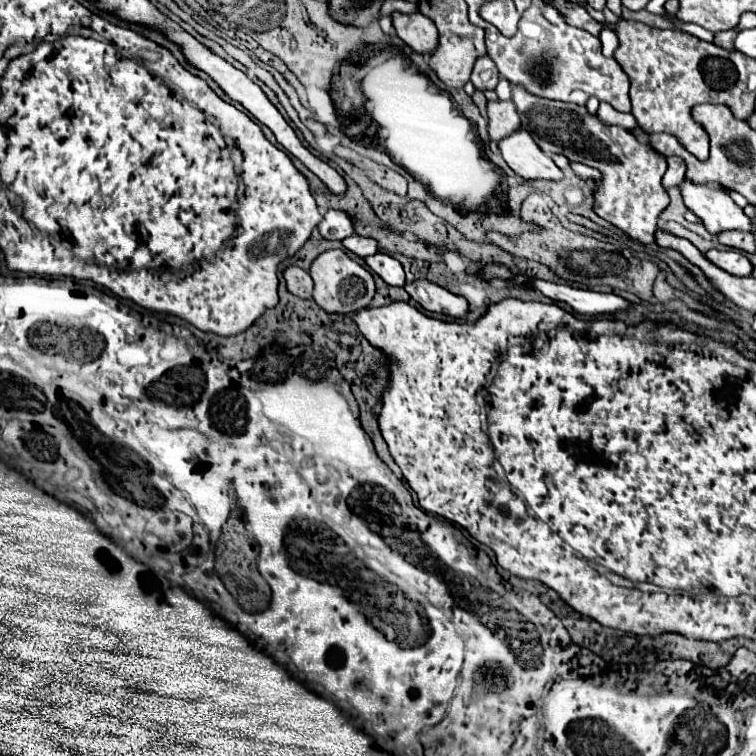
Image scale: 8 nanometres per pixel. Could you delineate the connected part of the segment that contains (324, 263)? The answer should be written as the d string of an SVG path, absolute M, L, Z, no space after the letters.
M331 249L331 251L321 253L313 261L313 265L309 269L309 275L315 281L313 299L327 313L343 313L343 315L345 313L353 313L353 311L365 309L371 303L371 299L375 297L375 281L373 281L373 275L365 267L361 267L359 263L355 263L341 249Z

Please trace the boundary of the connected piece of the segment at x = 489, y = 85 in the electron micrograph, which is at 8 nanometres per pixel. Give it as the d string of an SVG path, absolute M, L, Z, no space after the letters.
M483 57L481 61L475 63L473 73L471 73L471 83L475 85L477 91L487 91L487 89L495 89L499 81L499 71L493 65L493 61L489 57Z

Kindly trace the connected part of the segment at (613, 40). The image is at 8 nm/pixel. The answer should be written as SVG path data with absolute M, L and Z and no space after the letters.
M603 29L599 35L599 39L601 39L601 43L603 43L603 53L607 55L607 57L613 57L615 55L615 51L617 51L617 47L619 47L619 39L617 35L615 35L615 31L611 31L611 29Z

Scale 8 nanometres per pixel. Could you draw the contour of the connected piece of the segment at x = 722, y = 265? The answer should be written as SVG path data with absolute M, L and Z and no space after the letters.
M711 249L707 251L707 259L711 263L715 263L719 269L731 273L731 275L737 275L737 277L747 277L751 275L751 263L747 261L747 257L739 251L717 251L717 249Z

